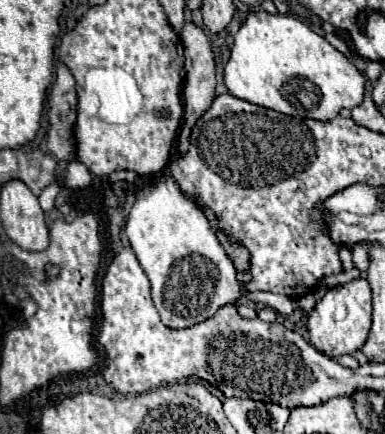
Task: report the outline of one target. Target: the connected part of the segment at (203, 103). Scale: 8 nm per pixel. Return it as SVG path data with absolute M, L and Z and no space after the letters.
M186 22L184 32L182 32L182 44L184 44L184 56L186 56L186 82L184 82L184 90L182 90L184 124L182 124L182 132L180 132L180 138L178 138L178 154L186 154L190 130L196 124L196 120L210 108L210 104L214 100L214 86L216 86L214 56L212 56L206 34L198 26L194 26L192 22Z

